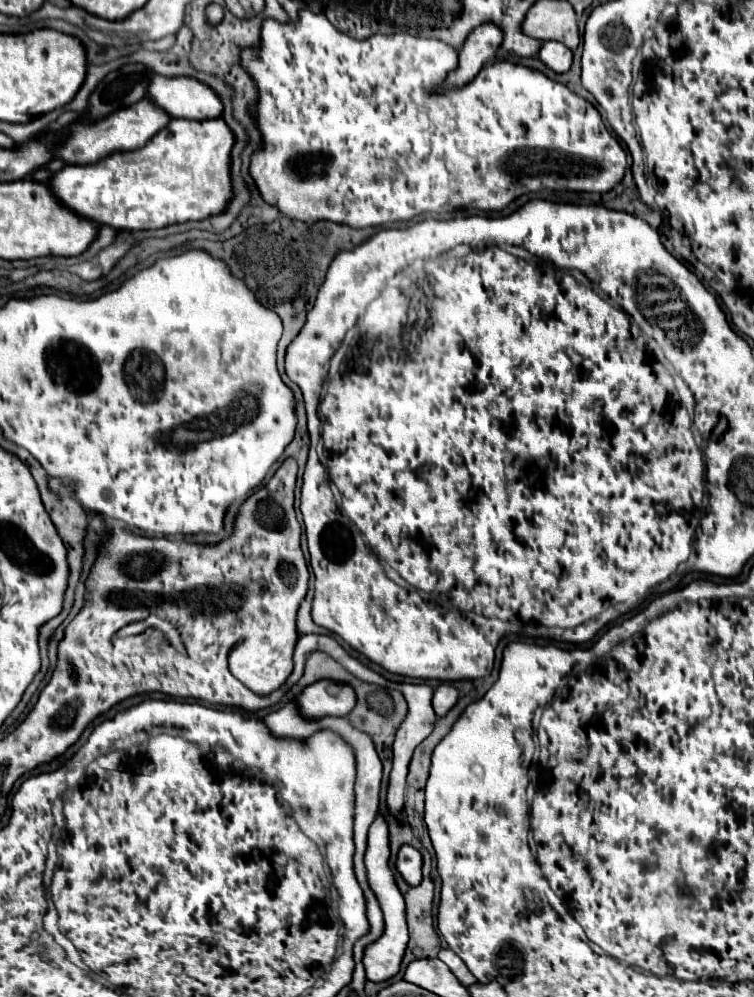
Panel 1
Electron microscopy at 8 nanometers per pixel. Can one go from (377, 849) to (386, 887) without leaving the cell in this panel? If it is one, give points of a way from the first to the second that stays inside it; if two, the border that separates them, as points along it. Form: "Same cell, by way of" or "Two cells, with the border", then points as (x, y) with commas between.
Same cell, by way of (373, 868)

